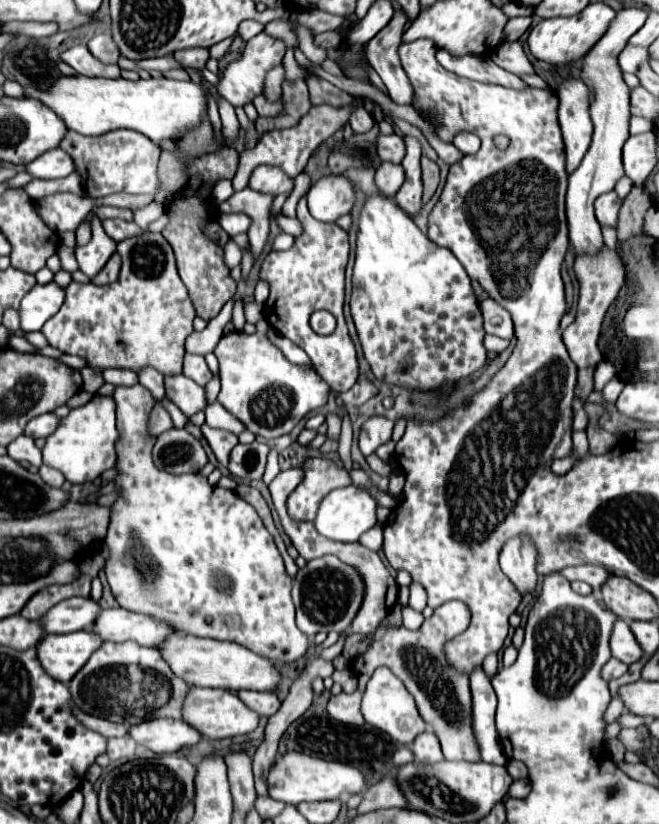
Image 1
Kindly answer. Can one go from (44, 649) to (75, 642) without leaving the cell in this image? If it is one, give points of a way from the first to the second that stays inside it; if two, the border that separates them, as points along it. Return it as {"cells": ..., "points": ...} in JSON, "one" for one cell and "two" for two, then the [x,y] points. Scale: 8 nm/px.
{"cells":"one","points":[[47,643]]}

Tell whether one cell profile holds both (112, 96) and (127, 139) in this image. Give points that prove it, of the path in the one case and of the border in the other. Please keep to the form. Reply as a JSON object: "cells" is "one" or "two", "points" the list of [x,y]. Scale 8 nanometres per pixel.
{"cells":"two","points":[[84,135],[98,136],[115,131],[116,129],[133,129],[138,131],[138,133],[142,133],[142,135],[146,135],[154,143],[159,144]]}

